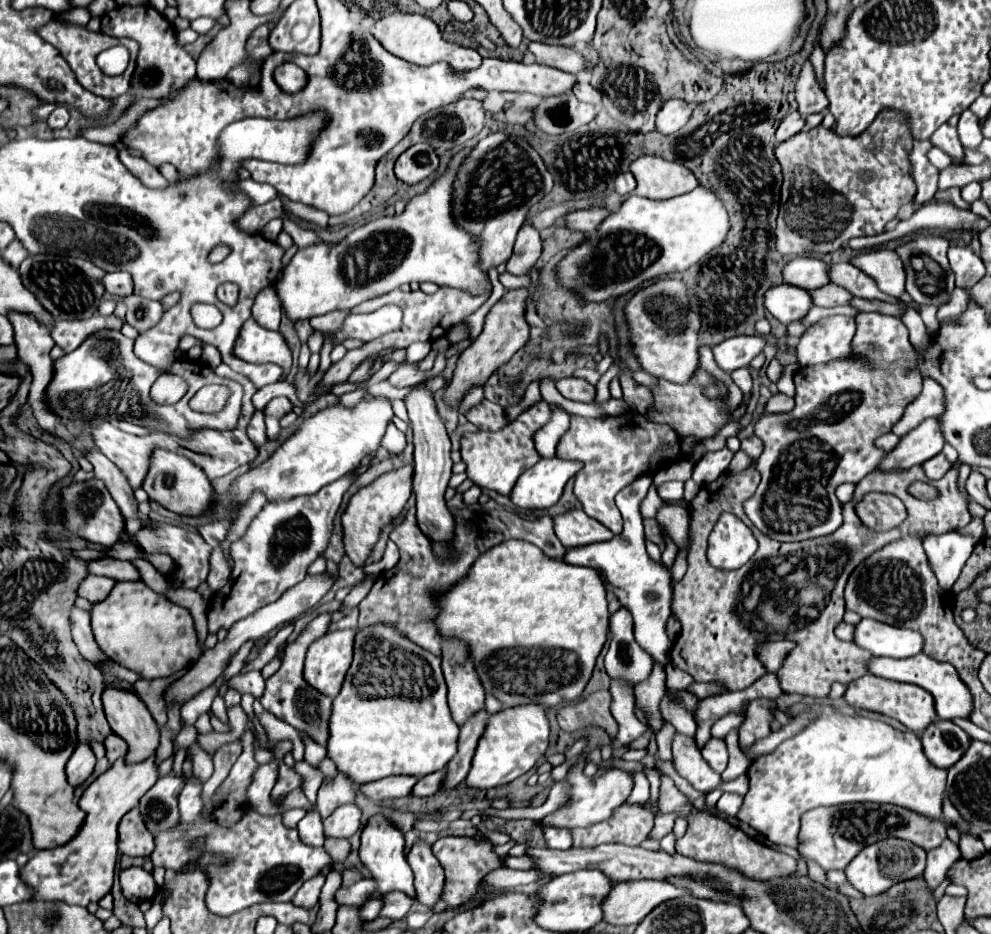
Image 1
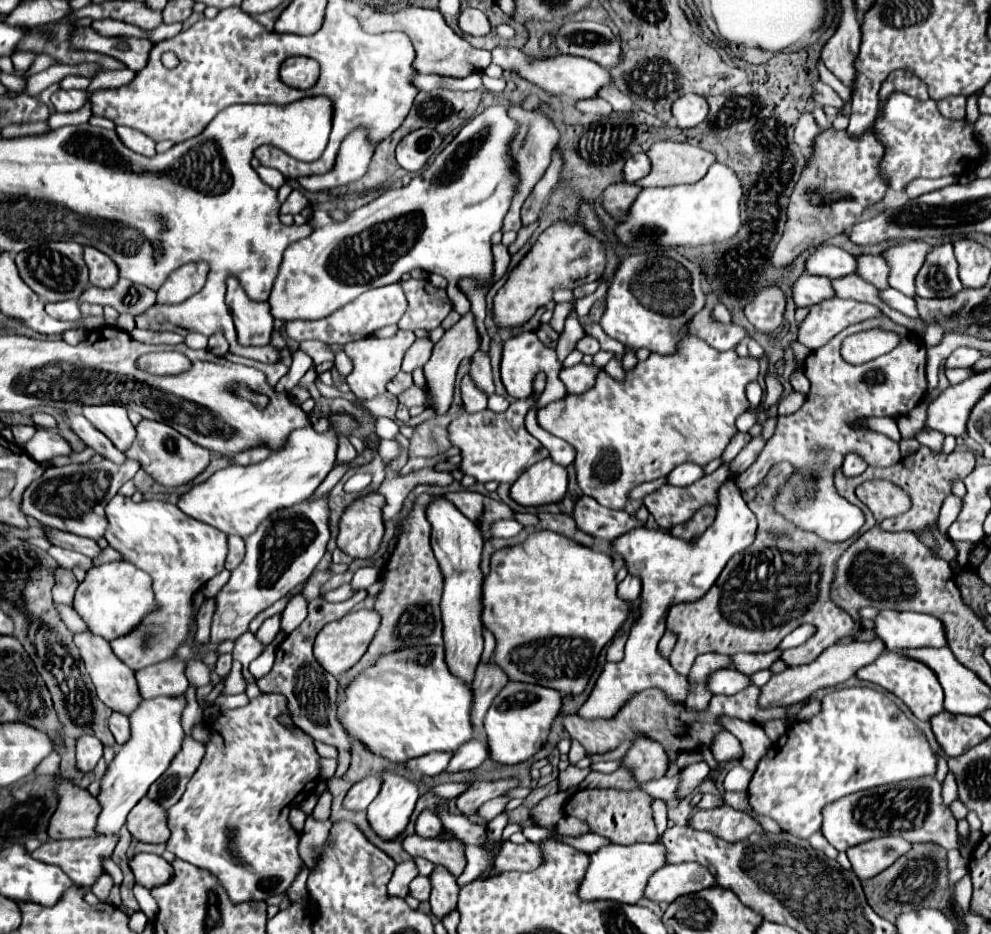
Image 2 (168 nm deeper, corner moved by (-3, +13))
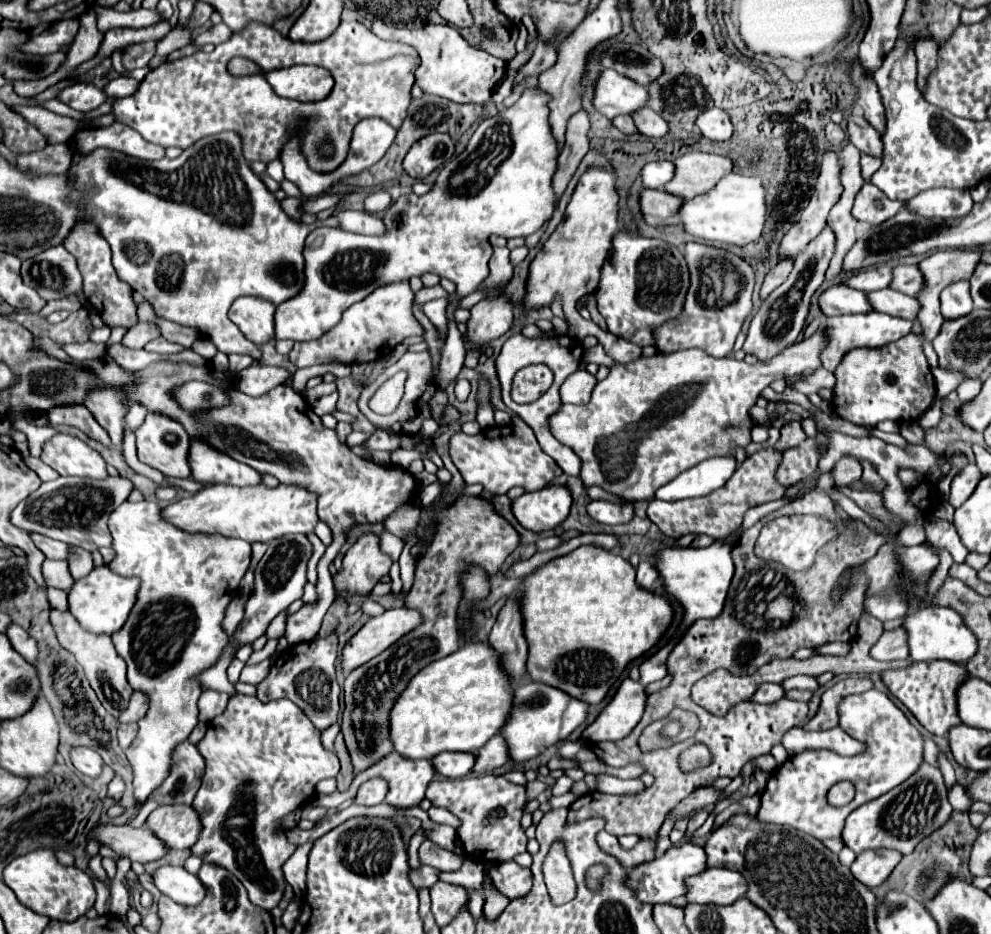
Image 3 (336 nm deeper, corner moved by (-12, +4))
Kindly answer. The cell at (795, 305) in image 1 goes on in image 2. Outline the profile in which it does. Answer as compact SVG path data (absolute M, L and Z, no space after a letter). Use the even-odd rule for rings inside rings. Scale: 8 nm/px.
M803 273L791 287L791 297L797 307L811 307L817 305L819 301L831 299L833 295L835 293L831 287L831 279L807 273Z

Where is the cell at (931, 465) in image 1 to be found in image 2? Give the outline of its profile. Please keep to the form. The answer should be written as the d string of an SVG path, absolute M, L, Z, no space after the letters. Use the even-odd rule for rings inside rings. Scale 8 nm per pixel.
M921 429L921 433L917 433L917 437L915 437L921 445L925 445L925 447L929 447L931 451L935 451L935 453L939 453L941 449L943 449L943 435L939 435L939 433L935 433L935 431L927 431L927 429Z

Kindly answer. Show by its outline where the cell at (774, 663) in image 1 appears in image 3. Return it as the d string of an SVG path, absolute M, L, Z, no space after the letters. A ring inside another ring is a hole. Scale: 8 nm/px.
M830 642L826 646L818 648L820 654L832 654L832 656L846 656L850 652L850 644L848 642Z

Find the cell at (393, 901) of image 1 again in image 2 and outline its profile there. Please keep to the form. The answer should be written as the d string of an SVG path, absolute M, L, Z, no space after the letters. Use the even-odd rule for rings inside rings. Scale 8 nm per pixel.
M415 877L409 885L409 895L419 899L419 901L427 901L429 899L429 893L431 893L431 885L429 885L429 879L427 877Z

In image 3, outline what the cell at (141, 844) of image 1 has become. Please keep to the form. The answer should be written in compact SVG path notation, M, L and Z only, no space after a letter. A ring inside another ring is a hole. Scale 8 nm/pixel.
M170 804L156 808L146 826L160 836L160 840L172 848L192 848L200 836L200 818L192 806L186 804Z

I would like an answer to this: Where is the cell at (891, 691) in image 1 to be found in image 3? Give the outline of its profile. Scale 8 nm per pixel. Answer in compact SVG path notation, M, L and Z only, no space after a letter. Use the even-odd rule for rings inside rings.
M936 660L936 662L912 662L908 668L902 670L888 670L882 672L882 682L888 690L904 702L904 706L916 716L916 720L934 736L948 736L950 728L960 724L956 700L958 688L968 678L968 672L960 664L952 664L950 660Z

